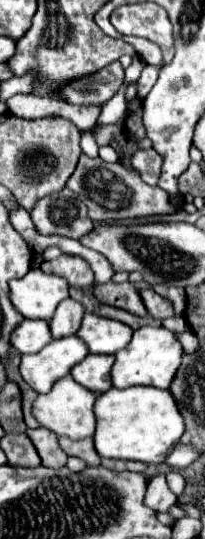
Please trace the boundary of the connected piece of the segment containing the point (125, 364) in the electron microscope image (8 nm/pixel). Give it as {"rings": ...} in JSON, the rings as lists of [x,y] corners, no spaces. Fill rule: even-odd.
{"rings":[[[141,326],[133,332],[133,340],[127,348],[115,354],[115,364],[111,370],[111,380],[115,388],[129,388],[129,386],[157,386],[169,388],[171,380],[181,366],[183,346],[177,340],[177,334],[163,328],[163,326]]]}

